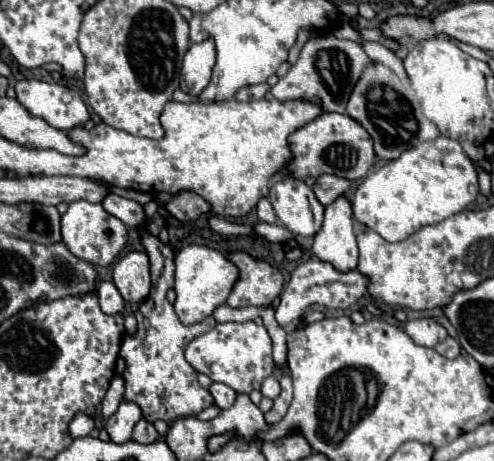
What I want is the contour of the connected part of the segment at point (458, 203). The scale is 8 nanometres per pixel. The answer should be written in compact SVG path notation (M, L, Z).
M440 136L402 152L400 158L366 176L354 194L352 212L360 224L378 232L386 242L400 242L424 226L462 212L476 196L478 178L472 160L456 140Z

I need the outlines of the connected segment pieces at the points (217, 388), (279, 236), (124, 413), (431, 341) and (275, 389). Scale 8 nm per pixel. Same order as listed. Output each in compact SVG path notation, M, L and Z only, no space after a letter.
M214 382L210 388L210 394L212 394L212 398L214 398L214 404L218 406L218 408L230 408L232 404L234 404L234 398L236 398L236 392L230 388L230 386L226 386L226 384L220 384L220 382Z
M256 222L252 226L254 234L266 242L282 242L286 238L294 238L294 234L290 234L282 224L266 224L266 222Z
M122 400L118 410L106 420L106 432L110 434L110 440L116 444L124 444L132 438L132 428L134 424L142 418L142 410L134 402Z
M432 318L408 320L404 324L404 330L418 346L426 346L426 348L434 348L438 342L442 342L448 336L448 332L440 324L436 324Z
M266 378L264 384L262 384L262 388L260 388L260 392L266 398L272 398L274 400L280 394L280 382L278 382L278 378Z

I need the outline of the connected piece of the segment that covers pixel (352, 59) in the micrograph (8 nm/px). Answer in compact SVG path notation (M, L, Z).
M332 34L314 36L304 44L298 62L288 70L284 78L278 80L278 84L270 88L270 92L276 100L320 96L324 112L344 112L346 102L350 98L350 90L354 88L354 82L358 82L362 74L362 66L366 66L366 62L370 62L370 58L364 54L358 42L338 40Z

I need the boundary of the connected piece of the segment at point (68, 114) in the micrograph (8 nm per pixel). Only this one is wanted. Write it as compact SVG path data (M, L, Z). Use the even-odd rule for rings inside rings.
M20 80L16 82L16 98L32 116L44 118L58 130L84 126L90 118L80 92L68 90L56 82Z

